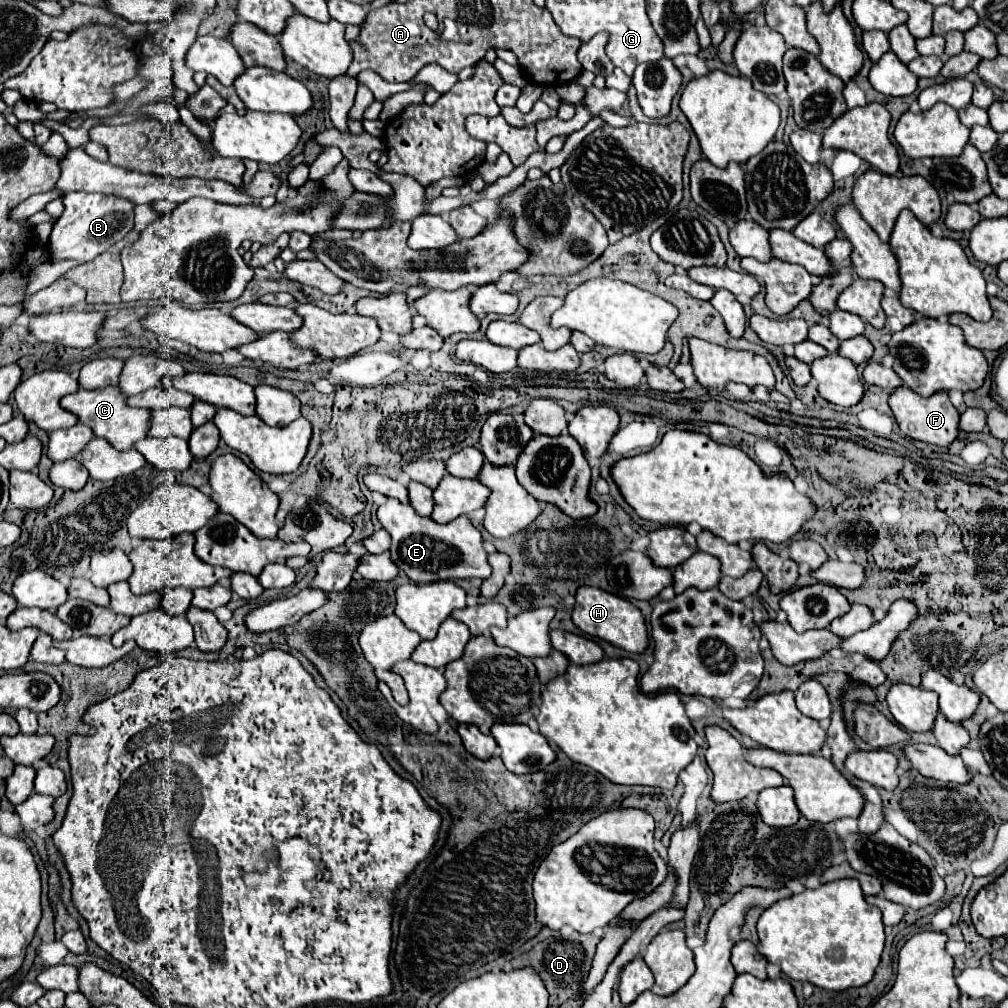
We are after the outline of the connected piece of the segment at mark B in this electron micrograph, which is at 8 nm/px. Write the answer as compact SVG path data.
M65 193L65 211L53 225L49 243L51 259L77 259L81 263L93 261L97 255L111 249L133 229L135 205L127 199L101 193Z

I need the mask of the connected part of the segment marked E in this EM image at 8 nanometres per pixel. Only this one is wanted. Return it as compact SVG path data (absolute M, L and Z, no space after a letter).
M387 499L385 505L379 505L377 517L385 531L391 535L391 559L411 581L433 583L471 577L487 579L491 575L487 553L481 543L481 533L465 515L453 519L451 523L439 525L429 517L419 517L413 507L399 503L397 499Z

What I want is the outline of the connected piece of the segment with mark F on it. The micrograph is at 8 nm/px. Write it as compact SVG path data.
M901 387L901 389L895 389L891 393L889 405L893 409L893 415L895 415L901 431L909 439L925 441L925 443L939 445L939 447L949 447L959 435L959 411L951 405L949 395L945 391L939 391L939 393L925 399L925 397L917 395L915 391Z

